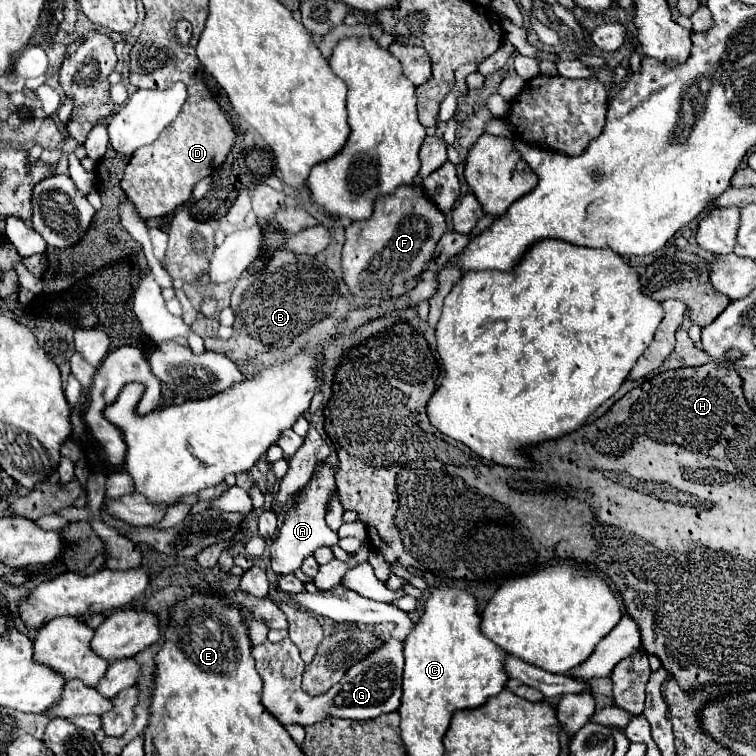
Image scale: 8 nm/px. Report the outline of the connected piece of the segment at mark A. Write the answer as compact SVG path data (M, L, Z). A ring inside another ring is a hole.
M324 462L322 470L314 470L310 482L302 486L296 496L298 500L290 504L290 508L284 514L282 526L278 530L278 538L274 540L270 552L272 552L272 570L276 574L292 574L300 568L302 560L306 556L312 556L314 550L322 546L336 546L338 544L338 534L326 524L326 512L330 506L330 500L336 496L336 482L334 482L334 470L330 464Z

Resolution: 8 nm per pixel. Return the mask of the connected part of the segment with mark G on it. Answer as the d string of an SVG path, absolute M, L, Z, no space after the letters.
M284 638L280 642L266 640L264 644L252 648L252 656L256 660L256 670L264 682L262 704L284 726L288 724L310 726L328 716L350 720L374 720L382 714L396 712L400 706L404 668L400 640L390 638L378 652L372 652L366 660L354 664L354 668L350 668L338 684L334 684L326 694L320 696L310 696L302 690L305 664L300 658L296 644L290 638Z

